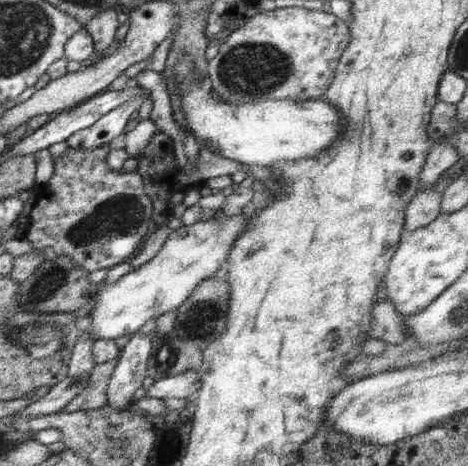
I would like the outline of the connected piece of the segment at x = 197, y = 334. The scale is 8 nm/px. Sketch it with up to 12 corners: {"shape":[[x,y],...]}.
{"shape":[[202,281],[177,311],[181,340],[211,343],[226,328],[230,285]]}

